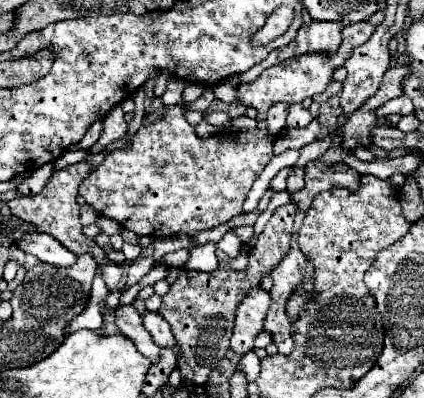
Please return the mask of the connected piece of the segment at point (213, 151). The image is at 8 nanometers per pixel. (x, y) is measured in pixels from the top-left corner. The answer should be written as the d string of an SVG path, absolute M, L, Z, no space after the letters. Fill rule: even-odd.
M163 106L163 116L149 124L141 126L129 146L111 150L105 160L81 182L79 194L83 200L93 206L101 216L109 216L119 222L123 228L137 232L139 236L169 238L175 234L195 236L203 230L211 230L219 224L225 224L229 218L241 214L243 202L251 184L261 174L261 170L273 158L273 140L267 136L267 130L247 130L214 135L202 139L195 134L195 128L185 120L185 108Z

